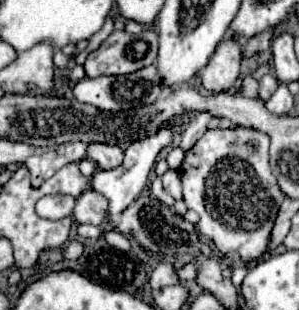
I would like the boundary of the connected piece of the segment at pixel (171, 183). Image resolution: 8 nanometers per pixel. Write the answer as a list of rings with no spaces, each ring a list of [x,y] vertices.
[[[167,171],[163,177],[161,177],[161,183],[165,187],[167,193],[171,193],[175,199],[181,199],[181,185],[179,185],[179,175],[177,171]]]

